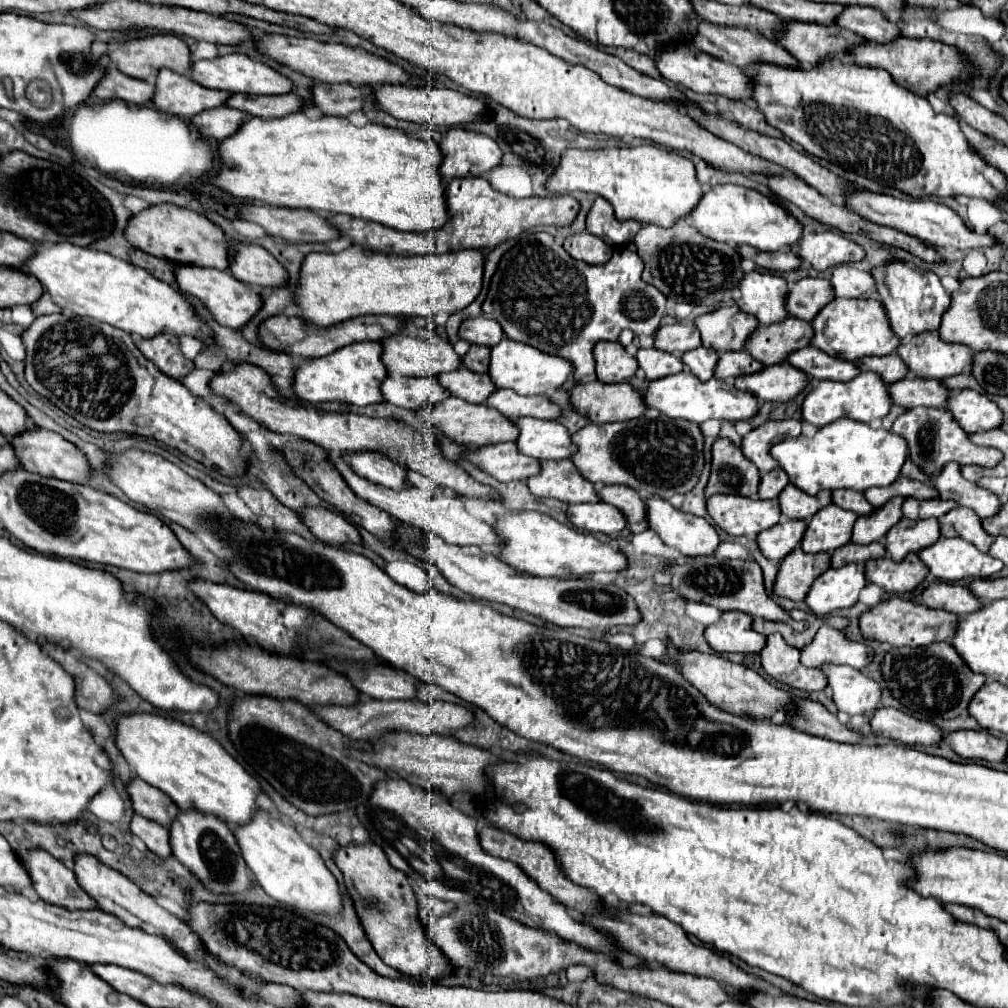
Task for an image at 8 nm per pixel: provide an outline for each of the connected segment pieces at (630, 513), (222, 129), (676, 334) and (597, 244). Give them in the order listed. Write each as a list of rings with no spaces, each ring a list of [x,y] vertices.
[[[606,485],[598,489],[598,497],[604,503],[610,503],[618,507],[628,523],[628,529],[632,533],[642,533],[648,529],[646,525],[646,511],[644,511],[644,499],[626,485]]]
[[[222,105],[222,107],[214,107],[210,111],[198,113],[190,121],[202,133],[202,137],[212,137],[212,139],[222,141],[224,137],[230,137],[230,133],[234,133],[246,117],[248,117],[246,113]]]
[[[682,323],[664,325],[654,335],[654,347],[674,353],[674,355],[696,349],[698,345],[702,345],[702,341],[700,341],[700,333],[694,325],[682,325]]]
[[[586,231],[566,237],[564,249],[574,259],[582,259],[586,263],[604,263],[610,259],[610,253],[614,251],[612,245],[608,245],[600,237],[594,237],[592,233],[586,233]]]

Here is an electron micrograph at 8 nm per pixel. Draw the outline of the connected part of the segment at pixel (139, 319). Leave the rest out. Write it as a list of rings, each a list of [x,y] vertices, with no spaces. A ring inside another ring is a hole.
[[[38,243],[34,257],[24,263],[24,271],[38,277],[52,301],[62,307],[63,314],[68,317],[90,317],[140,337],[168,331],[178,337],[188,335],[206,341],[210,335],[210,329],[198,321],[196,313],[178,291],[164,281],[150,277],[144,269],[138,269],[128,261],[118,261],[110,253],[72,243]]]

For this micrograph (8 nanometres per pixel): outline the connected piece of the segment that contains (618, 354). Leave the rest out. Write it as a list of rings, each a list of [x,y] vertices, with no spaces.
[[[598,341],[594,345],[594,361],[596,361],[596,375],[602,383],[622,383],[628,381],[638,363],[630,357],[618,341]]]

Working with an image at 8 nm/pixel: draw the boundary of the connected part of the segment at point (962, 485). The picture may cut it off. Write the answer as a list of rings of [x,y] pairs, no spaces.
[[[958,463],[944,465],[938,475],[930,477],[930,483],[938,489],[942,499],[950,499],[962,507],[970,507],[978,517],[992,517],[992,513],[998,513],[998,497],[988,489],[966,481],[960,475]]]

